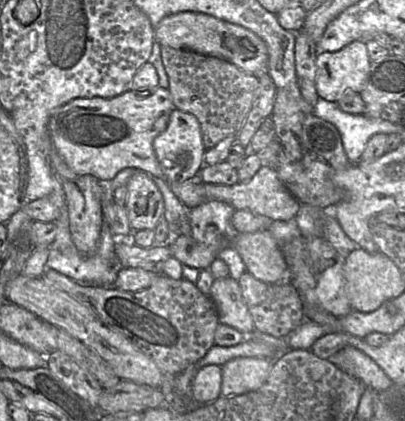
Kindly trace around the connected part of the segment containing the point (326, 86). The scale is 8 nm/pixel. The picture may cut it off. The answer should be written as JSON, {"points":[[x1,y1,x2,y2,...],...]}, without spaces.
{"points":[[356,40,336,52,319,51,316,91,319,98,337,102,345,93,360,93,370,70,366,41]]}

